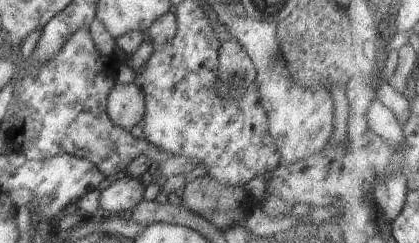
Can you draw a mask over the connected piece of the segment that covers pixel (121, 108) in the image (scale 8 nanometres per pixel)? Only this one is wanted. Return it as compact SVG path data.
M115 83L106 101L106 114L114 126L130 130L144 116L145 103L142 91L134 83Z

